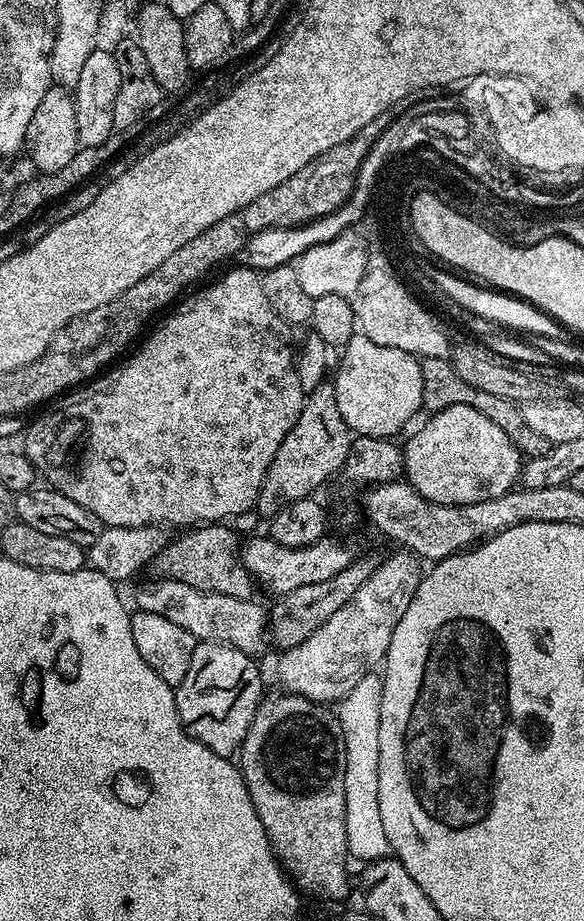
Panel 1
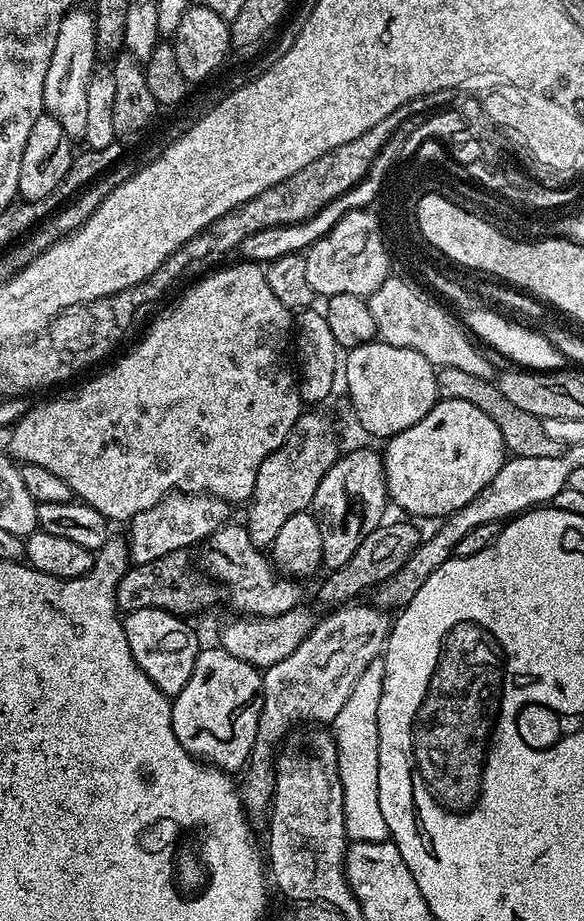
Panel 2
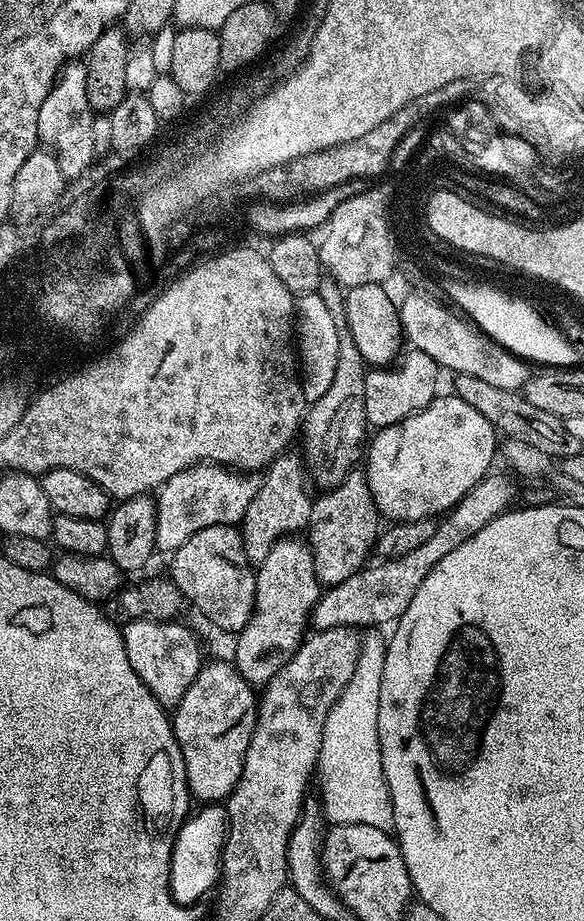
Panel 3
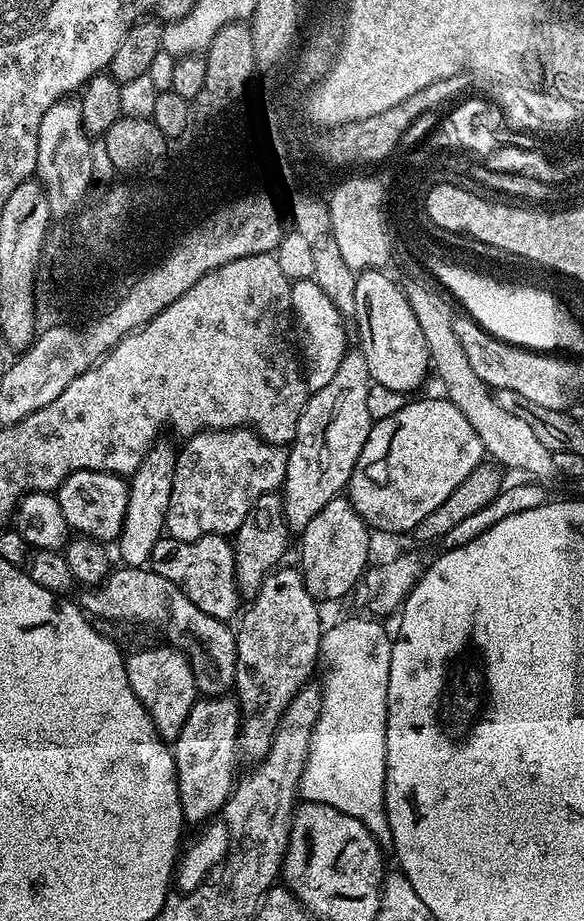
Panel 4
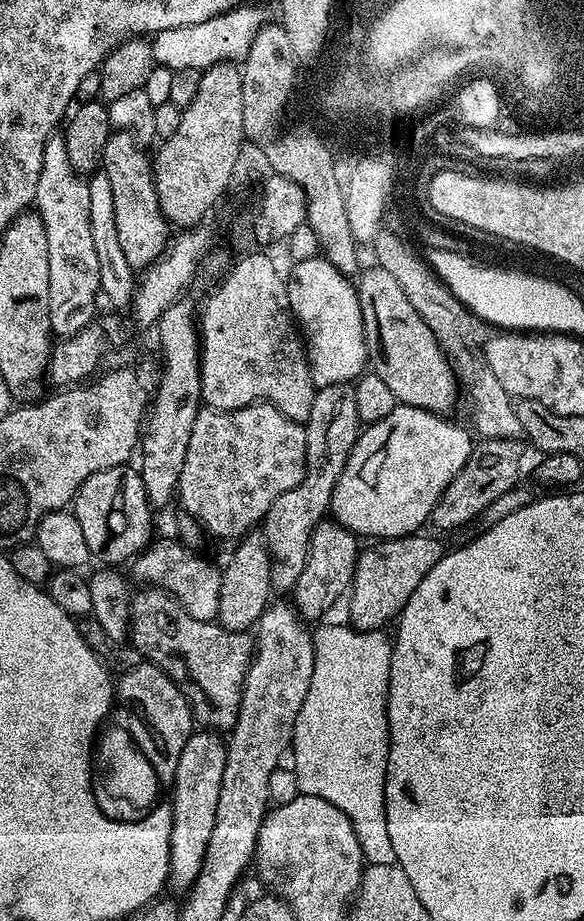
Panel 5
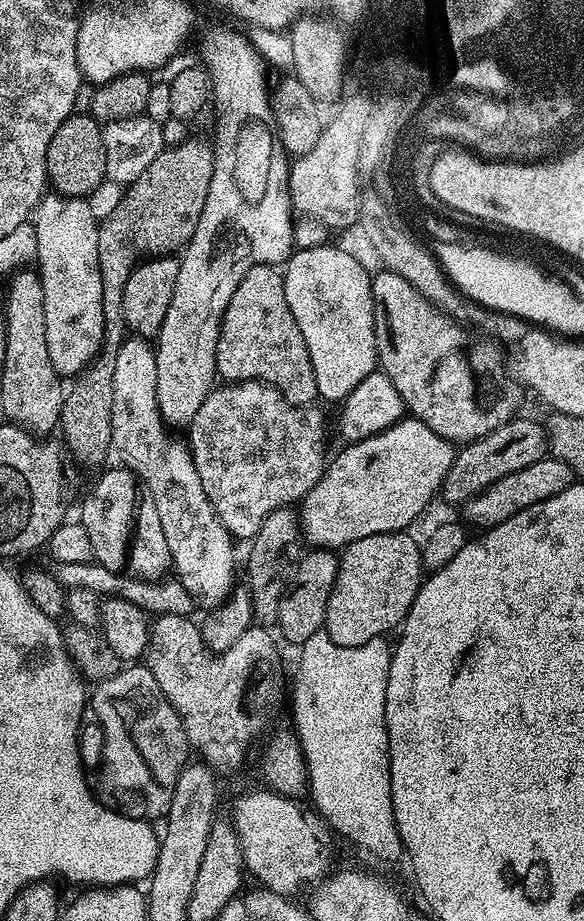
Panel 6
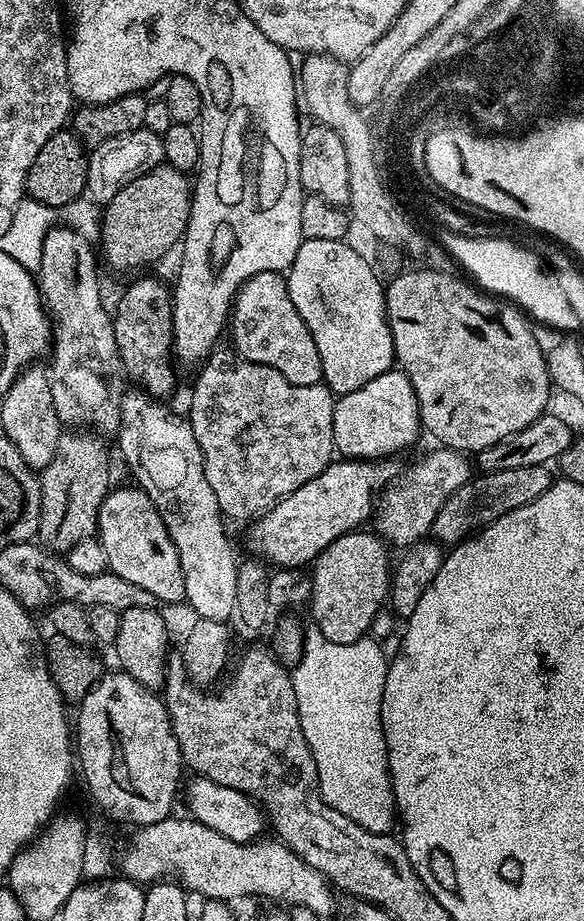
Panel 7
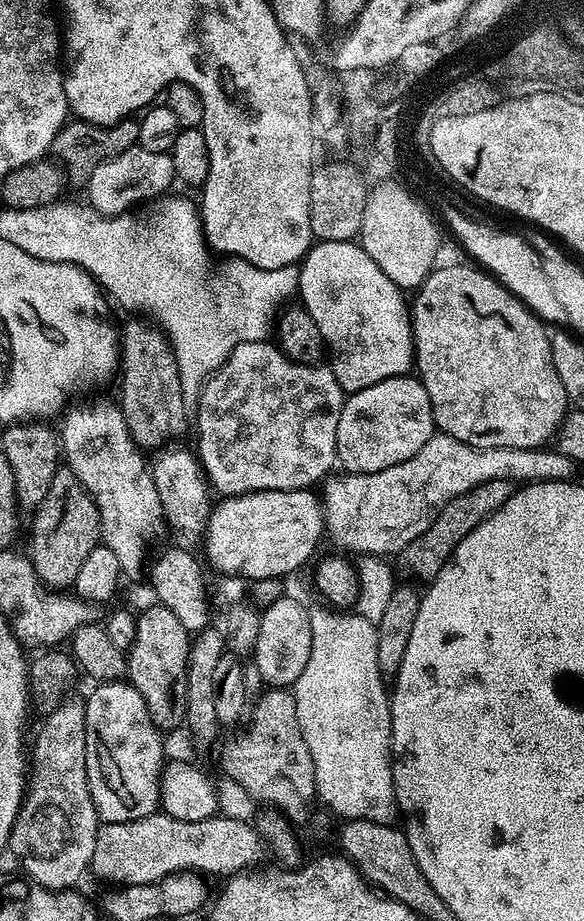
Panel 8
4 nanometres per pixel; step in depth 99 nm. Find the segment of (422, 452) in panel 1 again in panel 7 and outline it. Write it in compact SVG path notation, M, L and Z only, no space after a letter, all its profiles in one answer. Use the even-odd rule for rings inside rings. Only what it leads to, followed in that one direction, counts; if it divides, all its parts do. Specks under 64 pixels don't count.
M392 458L337 459L318 478L310 478L306 486L298 486L298 490L278 501L269 512L251 521L248 548L252 552L249 553L277 569L300 570L303 564L311 565L336 538L357 531L363 525L360 523L373 515L378 497L401 475L401 465L396 462Z

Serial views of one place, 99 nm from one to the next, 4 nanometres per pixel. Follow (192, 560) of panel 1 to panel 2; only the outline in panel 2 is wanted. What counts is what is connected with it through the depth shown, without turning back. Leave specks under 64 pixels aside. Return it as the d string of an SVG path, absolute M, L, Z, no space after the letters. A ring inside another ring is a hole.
M174 550L170 554L162 554L162 558L154 558L154 562L132 564L116 584L117 609L127 614L134 610L161 608L181 618L192 618L204 606L223 605L226 600L224 585L216 583L198 568L196 572L195 567L193 553L188 550Z

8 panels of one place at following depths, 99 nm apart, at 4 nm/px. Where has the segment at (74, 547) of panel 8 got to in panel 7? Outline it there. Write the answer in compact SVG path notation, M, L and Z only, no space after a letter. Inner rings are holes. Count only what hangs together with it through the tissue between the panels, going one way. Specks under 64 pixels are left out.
M83 431L61 433L54 458L39 473L40 516L37 537L43 547L56 554L66 554L81 540L93 539L97 535L100 506L112 488L110 456L103 442L105 439L92 432L80 432Z

